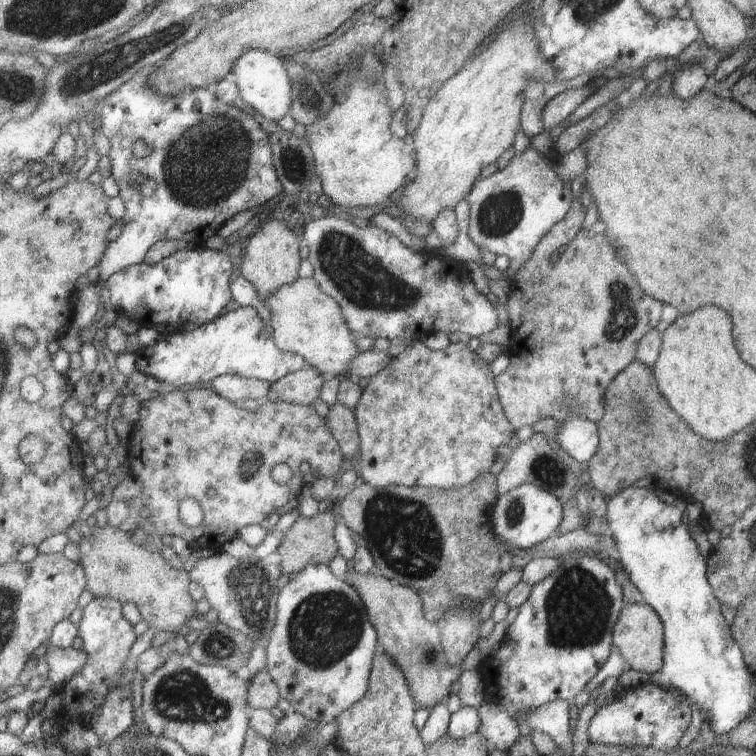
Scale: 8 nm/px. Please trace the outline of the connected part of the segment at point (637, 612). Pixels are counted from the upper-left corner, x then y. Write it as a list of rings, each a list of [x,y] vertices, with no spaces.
[[[625,603],[618,622],[614,626],[612,642],[626,658],[632,670],[654,674],[662,668],[664,650],[664,627],[654,609],[645,603]]]

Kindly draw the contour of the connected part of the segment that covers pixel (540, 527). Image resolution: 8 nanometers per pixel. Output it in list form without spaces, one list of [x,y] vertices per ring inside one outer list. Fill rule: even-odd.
[[[522,484],[514,492],[499,497],[493,514],[494,530],[507,545],[518,550],[530,550],[548,540],[562,522],[562,504],[557,495],[531,484]]]

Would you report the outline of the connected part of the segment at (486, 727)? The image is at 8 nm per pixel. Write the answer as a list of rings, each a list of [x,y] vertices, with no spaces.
[[[485,702],[480,708],[482,728],[480,733],[491,742],[493,748],[507,752],[518,742],[519,720],[516,720],[505,706],[494,702]]]

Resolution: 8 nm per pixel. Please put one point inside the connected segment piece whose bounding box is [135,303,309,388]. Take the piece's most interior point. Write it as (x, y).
(240, 342)

